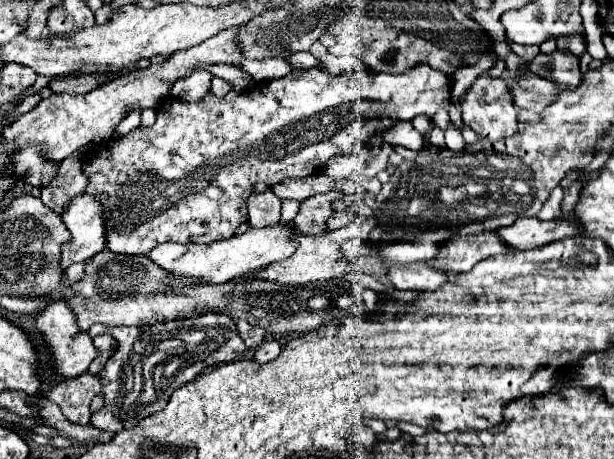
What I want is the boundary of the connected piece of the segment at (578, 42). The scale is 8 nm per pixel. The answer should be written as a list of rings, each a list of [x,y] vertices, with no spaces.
[[[572,37],[572,39],[568,41],[568,47],[558,47],[558,49],[560,49],[560,51],[568,51],[568,53],[572,53],[572,55],[580,57],[580,55],[586,51],[584,37]]]

